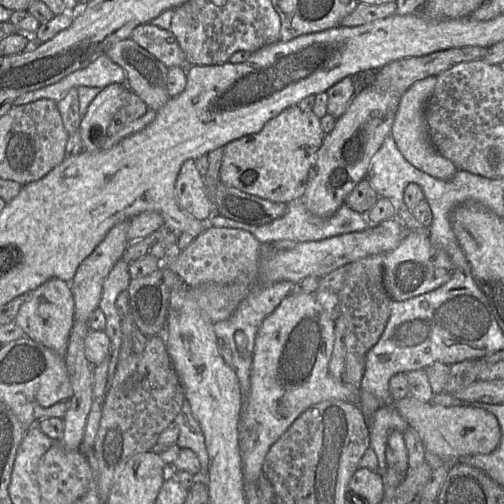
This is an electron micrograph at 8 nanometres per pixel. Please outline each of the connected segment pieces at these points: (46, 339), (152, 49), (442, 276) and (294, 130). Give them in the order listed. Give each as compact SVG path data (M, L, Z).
M51 278L29 293L29 298L20 307L14 322L26 337L64 356L74 323L74 310L70 284L58 278Z
M150 23L140 24L133 29L129 39L151 53L167 68L188 67L186 56L170 30Z
M408 232L395 250L383 255L383 284L393 301L405 301L436 290L452 276L453 264L449 255L432 244L429 232Z
M292 106L270 119L255 134L250 134L224 146L220 181L260 198L289 203L302 200L309 172L325 137L320 118L313 111L301 111Z

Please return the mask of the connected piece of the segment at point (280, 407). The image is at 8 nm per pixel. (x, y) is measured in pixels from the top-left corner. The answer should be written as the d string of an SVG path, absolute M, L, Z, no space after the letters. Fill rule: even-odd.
M290 293L262 321L254 343L246 405L237 426L244 483L257 485L270 447L307 408L325 400L342 400L359 406L362 389L335 379L329 373L334 337L335 322L311 293Z

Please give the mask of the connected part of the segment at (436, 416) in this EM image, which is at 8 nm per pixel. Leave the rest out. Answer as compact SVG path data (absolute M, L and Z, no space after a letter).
M410 395L391 401L408 426L414 428L426 449L447 462L459 462L460 457L489 454L500 444L502 433L497 418L483 409L442 406L431 402L422 402Z

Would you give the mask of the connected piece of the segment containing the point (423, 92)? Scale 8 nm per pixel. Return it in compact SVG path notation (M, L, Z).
M437 76L415 82L401 97L390 135L404 158L417 169L441 180L449 180L458 171L449 159L442 156L432 144L425 120L425 110L433 94Z

